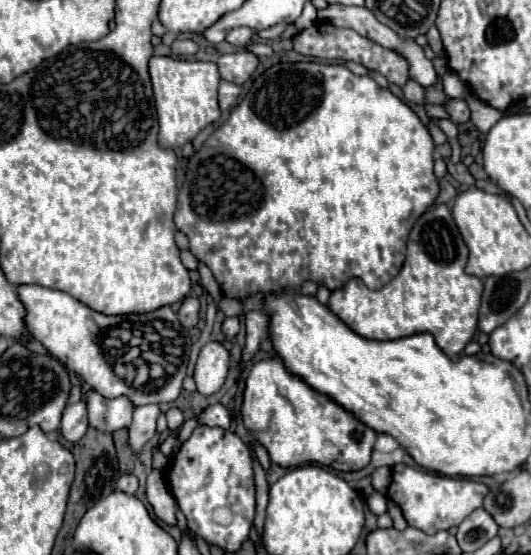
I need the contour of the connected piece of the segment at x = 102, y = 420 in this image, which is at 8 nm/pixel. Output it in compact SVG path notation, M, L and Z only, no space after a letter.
M91 391L87 395L87 409L89 409L89 425L99 431L117 431L131 425L135 405L127 397L105 399L103 395Z

